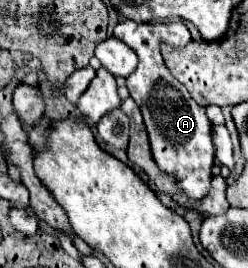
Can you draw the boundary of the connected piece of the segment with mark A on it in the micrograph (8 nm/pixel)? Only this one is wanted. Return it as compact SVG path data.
M121 21L113 29L113 37L125 41L125 45L129 45L139 57L137 69L127 77L127 89L143 113L153 161L163 173L175 177L179 191L189 201L199 201L207 197L207 193L211 191L211 177L213 177L211 167L215 163L215 147L211 133L213 127L211 121L207 119L205 107L195 103L193 97L187 93L187 89L167 71L167 65L161 55L163 43L175 49L185 47L191 41L189 29L181 21L177 23Z

